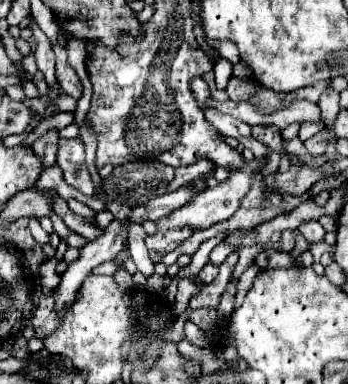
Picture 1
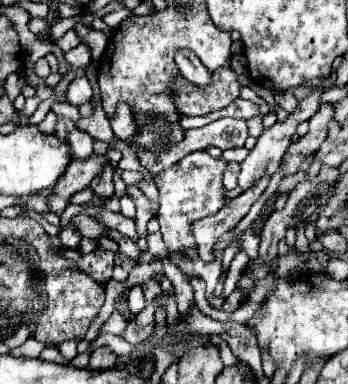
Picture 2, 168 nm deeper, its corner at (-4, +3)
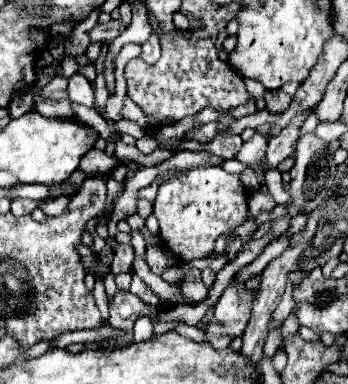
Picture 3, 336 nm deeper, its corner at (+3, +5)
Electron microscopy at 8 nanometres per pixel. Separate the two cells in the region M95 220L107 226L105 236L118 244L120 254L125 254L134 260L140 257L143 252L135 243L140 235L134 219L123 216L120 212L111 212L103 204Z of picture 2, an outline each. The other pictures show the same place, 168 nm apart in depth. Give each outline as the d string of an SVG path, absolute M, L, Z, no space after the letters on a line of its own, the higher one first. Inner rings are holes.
M104 204L101 206L101 210L95 220L107 226L108 229L118 230L134 242L140 236L134 219L123 216L120 212L111 212L106 209Z
M107 228L105 236L110 238L110 240L114 240L114 243L118 244L118 252L120 252L120 254L125 254L128 258L136 260L143 253L137 248L134 241L126 237L126 235L121 234L118 230Z

